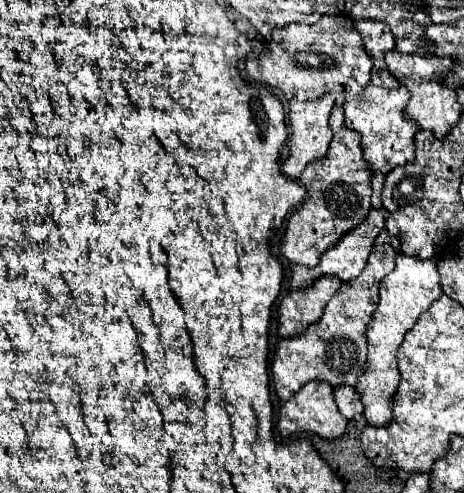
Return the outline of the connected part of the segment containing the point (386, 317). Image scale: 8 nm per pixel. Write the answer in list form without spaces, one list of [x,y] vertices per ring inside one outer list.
[[[398,255],[396,257],[396,269],[386,275],[380,283],[380,303],[378,309],[372,315],[372,321],[368,325],[366,337],[368,337],[368,361],[366,361],[366,373],[358,377],[356,389],[362,393],[364,403],[364,417],[370,425],[388,425],[392,421],[392,401],[394,393],[398,389],[400,371],[398,371],[398,349],[404,341],[406,331],[418,321],[418,317],[430,309],[430,305],[440,299],[442,285],[440,275],[436,271],[436,263],[432,259],[418,259],[410,255]]]

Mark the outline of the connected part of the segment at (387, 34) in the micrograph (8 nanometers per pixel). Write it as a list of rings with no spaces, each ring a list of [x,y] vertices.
[[[356,21],[356,29],[360,31],[364,49],[372,61],[384,61],[386,51],[394,49],[394,35],[388,25],[380,21]]]

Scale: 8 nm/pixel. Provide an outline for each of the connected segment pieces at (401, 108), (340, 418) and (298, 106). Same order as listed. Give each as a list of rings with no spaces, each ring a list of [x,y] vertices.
[[[348,81],[348,93],[344,101],[344,115],[346,115],[346,127],[354,129],[362,135],[362,151],[364,159],[370,163],[372,171],[388,173],[390,169],[398,165],[412,163],[416,157],[416,145],[414,137],[420,131],[420,125],[414,119],[406,117],[406,105],[410,99],[410,91],[400,85],[398,89],[386,89],[376,85],[362,87],[356,81]]]
[[[326,381],[306,383],[298,393],[294,393],[294,397],[282,403],[280,413],[278,413],[278,431],[284,437],[292,433],[300,433],[300,431],[310,431],[310,433],[318,433],[320,437],[334,439],[344,433],[346,425],[348,425],[348,419],[338,411],[336,401],[334,401],[334,389]]]
[[[326,93],[316,100],[298,101],[292,99],[289,102],[288,121],[290,121],[290,141],[288,141],[288,159],[282,165],[282,171],[290,177],[290,179],[298,179],[302,169],[310,163],[310,161],[318,161],[326,155],[328,145],[332,141],[332,129],[328,123],[336,98],[334,93]]]

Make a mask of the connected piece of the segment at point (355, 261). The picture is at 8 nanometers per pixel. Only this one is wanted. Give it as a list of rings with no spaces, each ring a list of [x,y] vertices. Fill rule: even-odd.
[[[372,209],[366,217],[366,221],[362,221],[362,225],[354,227],[350,233],[346,233],[346,237],[342,237],[342,241],[338,241],[338,245],[334,245],[334,249],[328,249],[324,255],[322,255],[322,261],[318,263],[318,267],[314,269],[308,269],[304,265],[292,265],[292,281],[290,281],[290,287],[292,289],[300,289],[300,287],[306,287],[310,281],[314,281],[314,277],[322,277],[322,275],[336,275],[336,277],[342,277],[344,281],[350,281],[354,277],[358,277],[362,273],[362,269],[366,267],[366,261],[372,253],[372,247],[374,247],[374,241],[378,237],[378,233],[384,229],[386,225],[386,219],[390,217],[390,213],[386,213],[386,209]]]

